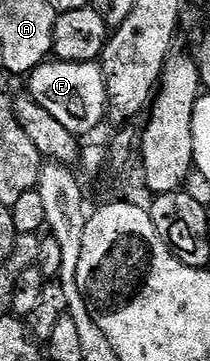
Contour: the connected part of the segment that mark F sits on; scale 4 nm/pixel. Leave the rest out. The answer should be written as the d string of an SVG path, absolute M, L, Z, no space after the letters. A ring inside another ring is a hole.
M48 59L30 73L29 81L29 96L73 134L91 133L107 117L105 79L102 68L94 61L78 65Z

